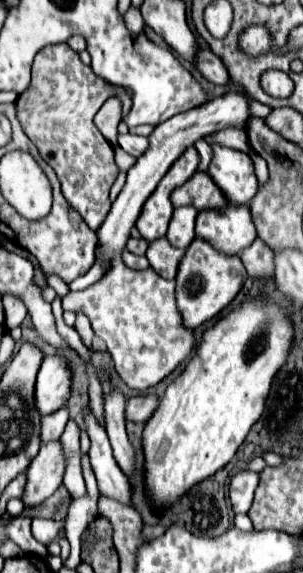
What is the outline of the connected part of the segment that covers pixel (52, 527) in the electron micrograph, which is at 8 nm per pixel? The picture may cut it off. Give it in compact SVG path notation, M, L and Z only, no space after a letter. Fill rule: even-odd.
M34 518L34 538L48 546L52 540L56 540L58 532L62 530L62 522L58 520L44 520L44 518Z

